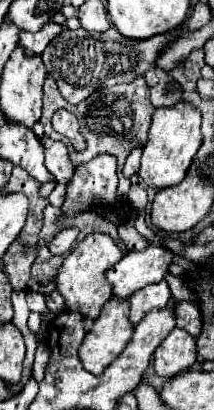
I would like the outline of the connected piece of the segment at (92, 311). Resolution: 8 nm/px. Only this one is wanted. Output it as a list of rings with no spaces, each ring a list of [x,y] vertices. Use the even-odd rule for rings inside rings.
[[[91,233],[81,243],[77,243],[77,247],[65,257],[55,279],[59,293],[65,297],[67,309],[77,311],[87,319],[97,319],[101,313],[101,307],[113,297],[111,283],[105,279],[105,271],[113,267],[121,257],[123,257],[123,251],[109,235],[103,235],[103,233]]]

